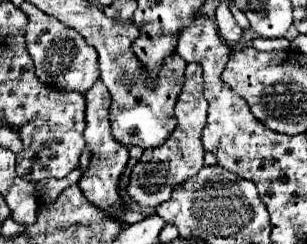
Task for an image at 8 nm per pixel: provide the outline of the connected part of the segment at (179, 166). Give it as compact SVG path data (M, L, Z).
M189 63L185 71L185 83L183 91L175 105L175 117L177 117L177 131L157 149L145 151L141 161L135 165L129 181L129 197L137 201L143 207L157 207L159 203L167 201L171 197L171 191L175 185L185 183L193 175L199 173L203 167L203 143L201 143L201 131L207 125L207 101L203 97L203 69L199 63Z

